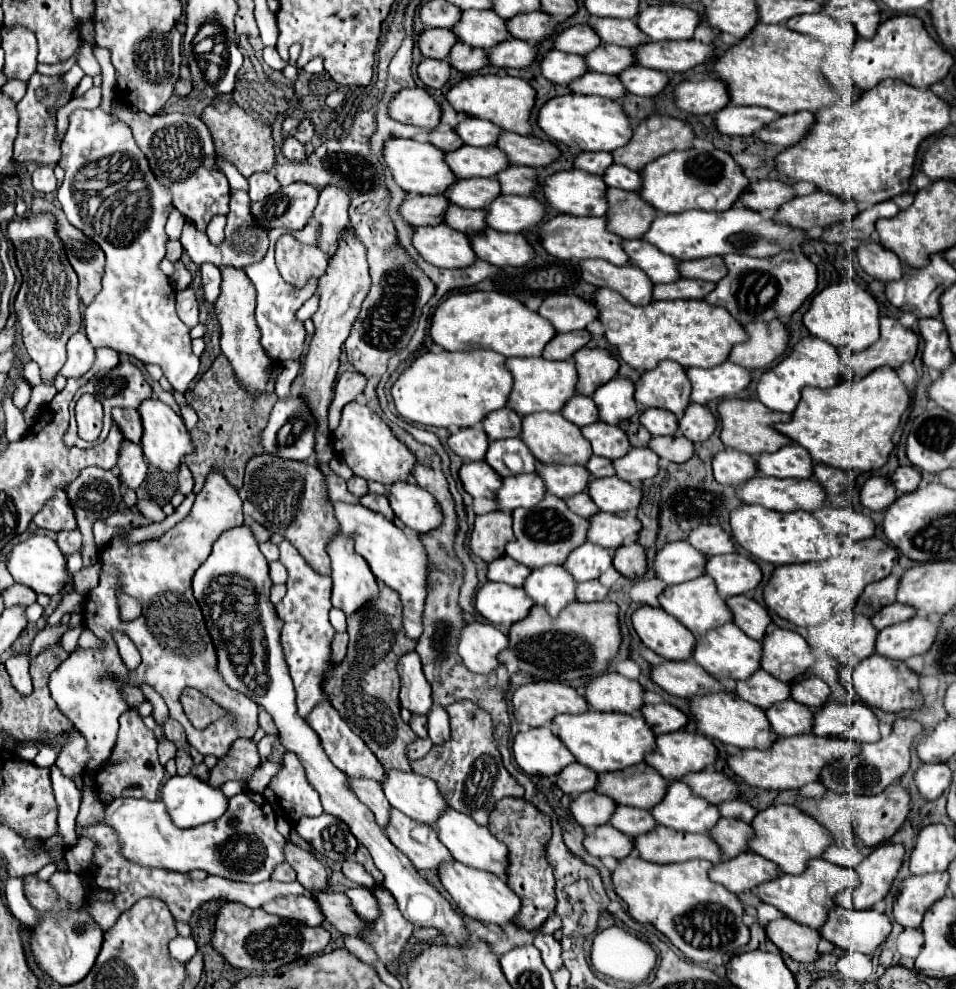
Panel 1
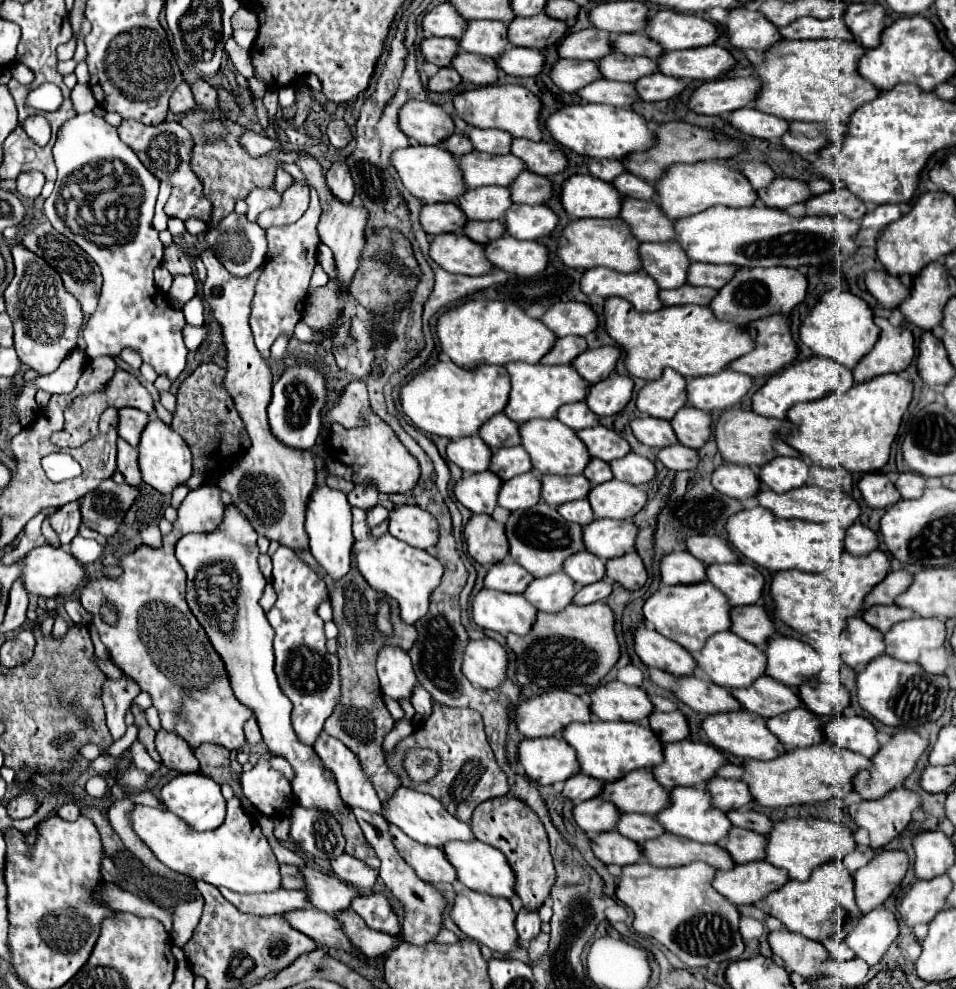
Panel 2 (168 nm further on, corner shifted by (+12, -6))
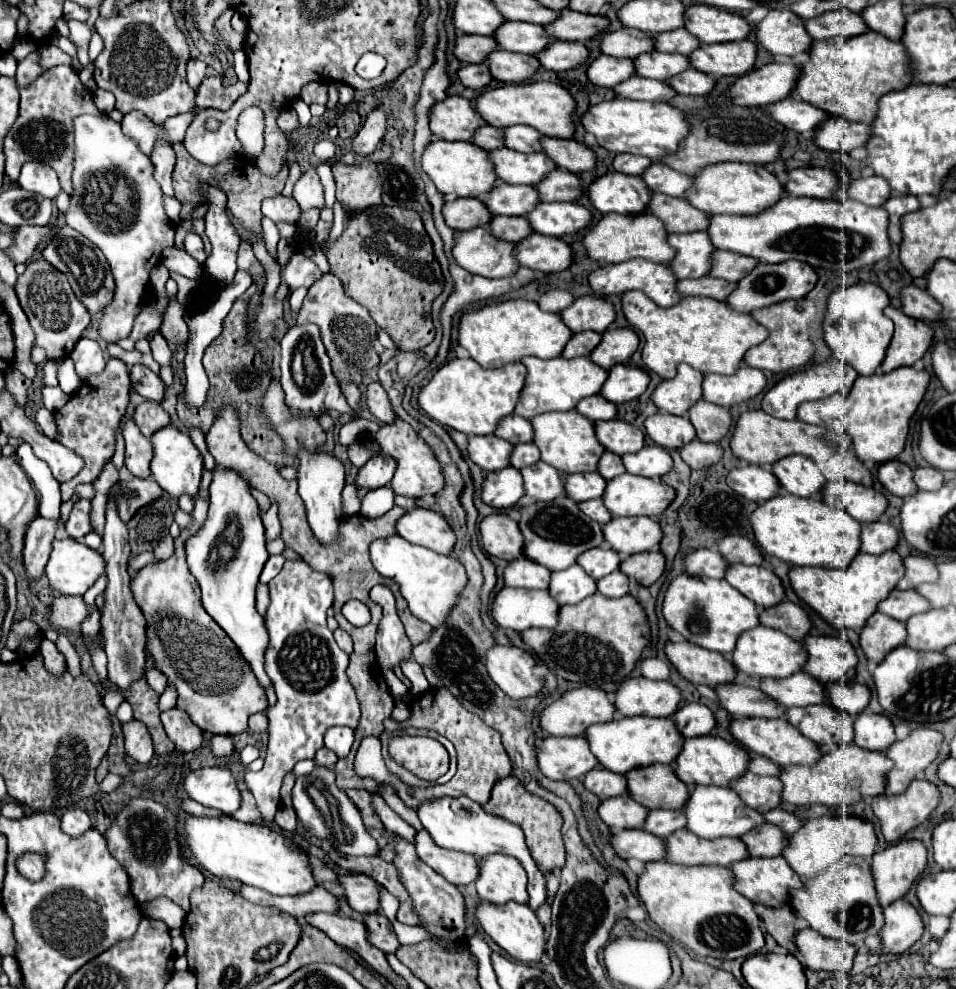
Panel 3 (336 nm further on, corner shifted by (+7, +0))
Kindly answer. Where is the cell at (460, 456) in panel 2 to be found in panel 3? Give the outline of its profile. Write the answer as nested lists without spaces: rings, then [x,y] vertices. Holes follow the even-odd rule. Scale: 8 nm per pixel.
[[[470,435],[468,437],[468,457],[482,471],[498,471],[510,465],[512,445],[498,439],[496,435]]]

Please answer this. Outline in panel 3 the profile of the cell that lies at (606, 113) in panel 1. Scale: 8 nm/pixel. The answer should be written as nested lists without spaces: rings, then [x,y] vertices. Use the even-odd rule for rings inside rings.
[[[610,99],[598,105],[588,107],[588,111],[580,117],[586,133],[592,133],[600,147],[612,153],[632,153],[660,159],[666,153],[674,153],[678,143],[688,135],[688,121],[682,111],[670,107],[668,103],[646,103],[646,101],[630,101],[630,99]]]

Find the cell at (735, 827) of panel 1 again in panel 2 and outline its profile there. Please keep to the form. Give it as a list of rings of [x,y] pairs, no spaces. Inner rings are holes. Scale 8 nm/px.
[[[733,827],[729,831],[725,849],[731,853],[735,863],[749,863],[749,861],[765,859],[765,845],[767,845],[765,835],[753,833],[749,829]]]

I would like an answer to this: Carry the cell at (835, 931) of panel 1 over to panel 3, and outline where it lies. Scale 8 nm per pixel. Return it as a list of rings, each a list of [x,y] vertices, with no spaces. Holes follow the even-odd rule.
[[[898,899],[884,907],[884,927],[878,935],[882,945],[888,947],[890,955],[908,951],[920,939],[922,931],[922,919],[906,899]]]

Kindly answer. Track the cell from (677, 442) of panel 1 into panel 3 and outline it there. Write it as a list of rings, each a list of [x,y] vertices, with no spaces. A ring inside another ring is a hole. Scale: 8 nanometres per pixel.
[[[698,439],[686,443],[686,447],[678,449],[678,453],[690,469],[710,467],[710,465],[718,463],[722,457],[722,449],[716,443],[702,443]]]

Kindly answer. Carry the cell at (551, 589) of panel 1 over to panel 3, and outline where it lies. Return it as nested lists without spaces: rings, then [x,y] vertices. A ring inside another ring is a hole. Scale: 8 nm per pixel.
[[[572,565],[564,571],[554,571],[550,577],[550,597],[558,605],[574,605],[584,597],[596,593],[596,581],[584,573],[580,565]]]

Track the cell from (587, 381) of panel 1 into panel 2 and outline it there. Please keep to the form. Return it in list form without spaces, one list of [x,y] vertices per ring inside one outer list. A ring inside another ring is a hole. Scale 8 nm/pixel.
[[[599,347],[599,349],[587,349],[581,353],[575,361],[573,367],[579,371],[579,375],[589,383],[595,385],[611,375],[615,369],[617,361],[621,357],[619,347]]]

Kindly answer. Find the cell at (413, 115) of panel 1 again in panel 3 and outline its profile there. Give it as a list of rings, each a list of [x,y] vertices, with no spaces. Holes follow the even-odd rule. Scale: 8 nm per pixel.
[[[446,97],[430,109],[430,131],[446,141],[470,141],[482,117],[464,97]]]

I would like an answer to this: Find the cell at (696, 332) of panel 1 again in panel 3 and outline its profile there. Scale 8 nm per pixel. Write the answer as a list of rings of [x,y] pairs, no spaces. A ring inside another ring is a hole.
[[[642,291],[622,295],[622,313],[630,327],[644,335],[642,361],[662,379],[672,379],[680,363],[690,363],[700,373],[732,375],[750,347],[760,345],[768,331],[750,315],[730,309],[724,301],[706,297],[686,297],[672,307],[658,307]]]

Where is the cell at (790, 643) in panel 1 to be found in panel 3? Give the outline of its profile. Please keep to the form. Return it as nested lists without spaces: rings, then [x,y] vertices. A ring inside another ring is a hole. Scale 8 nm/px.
[[[808,635],[802,639],[802,647],[808,655],[802,671],[810,673],[816,681],[824,685],[842,683],[856,675],[858,657],[846,637]]]

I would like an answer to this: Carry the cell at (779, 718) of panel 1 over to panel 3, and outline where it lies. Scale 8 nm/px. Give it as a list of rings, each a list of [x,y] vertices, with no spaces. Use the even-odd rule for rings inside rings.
[[[832,705],[786,709],[786,721],[794,725],[812,743],[816,743],[822,751],[830,751],[834,749],[834,745],[852,743],[850,715]]]

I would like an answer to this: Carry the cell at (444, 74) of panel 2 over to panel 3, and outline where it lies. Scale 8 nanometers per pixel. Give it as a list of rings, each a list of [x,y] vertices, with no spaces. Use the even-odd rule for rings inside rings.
[[[486,63],[462,65],[462,67],[456,71],[456,77],[458,77],[458,81],[460,81],[464,87],[470,87],[470,89],[482,89],[482,87],[486,87],[486,85],[492,81]]]

